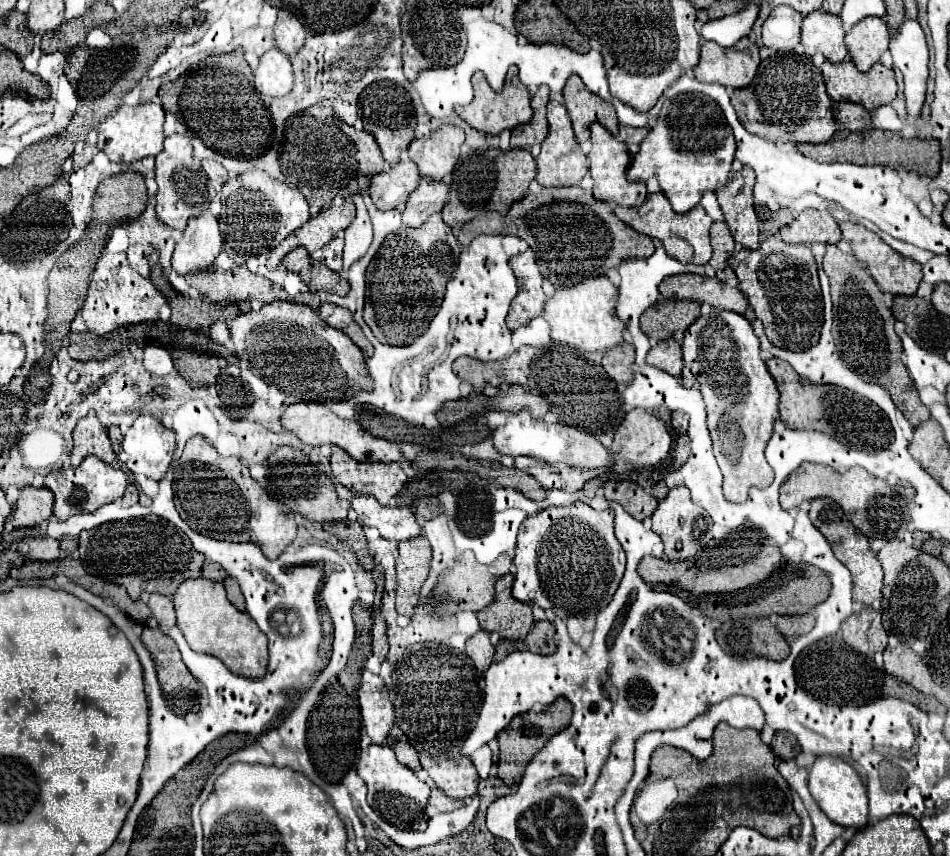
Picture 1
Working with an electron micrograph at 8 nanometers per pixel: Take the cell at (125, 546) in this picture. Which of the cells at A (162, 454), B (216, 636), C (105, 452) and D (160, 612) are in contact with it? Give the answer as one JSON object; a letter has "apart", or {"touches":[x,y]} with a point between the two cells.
{"A":"apart","B":{"touches":[183,581]},"C":"apart","D":{"touches":[160,593]}}

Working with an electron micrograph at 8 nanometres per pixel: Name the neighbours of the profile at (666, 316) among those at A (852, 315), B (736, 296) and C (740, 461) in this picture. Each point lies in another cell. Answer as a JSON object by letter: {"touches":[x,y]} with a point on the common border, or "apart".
{"A":"apart","B":{"touches":[683,298]},"C":{"touches":[683,333]}}

